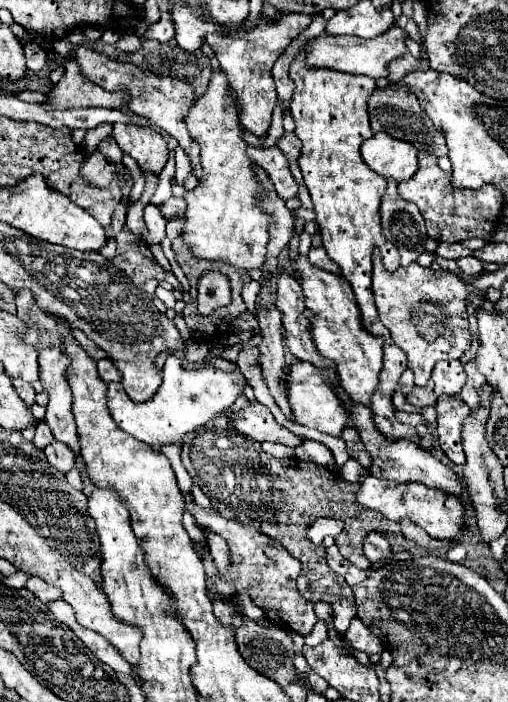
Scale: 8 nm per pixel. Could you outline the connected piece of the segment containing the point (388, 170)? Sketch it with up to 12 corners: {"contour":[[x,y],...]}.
{"contour":[[386,132],[360,152],[376,174],[406,182],[418,170],[418,150]]}

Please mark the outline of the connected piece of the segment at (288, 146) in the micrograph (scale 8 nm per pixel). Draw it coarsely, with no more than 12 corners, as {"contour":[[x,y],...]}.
{"contour":[[294,134],[282,136],[278,148],[288,162],[300,160],[300,140]]}

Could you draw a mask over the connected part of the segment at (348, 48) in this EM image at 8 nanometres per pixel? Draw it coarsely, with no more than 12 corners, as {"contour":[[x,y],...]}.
{"contour":[[408,32],[378,38],[318,36],[308,66],[388,78],[408,54]]}

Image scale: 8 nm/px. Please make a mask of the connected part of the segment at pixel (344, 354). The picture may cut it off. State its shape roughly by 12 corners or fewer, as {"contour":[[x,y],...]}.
{"contour":[[298,256],[318,352],[354,404],[370,406],[384,338],[350,284]]}

